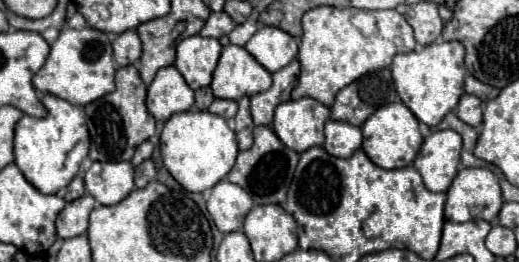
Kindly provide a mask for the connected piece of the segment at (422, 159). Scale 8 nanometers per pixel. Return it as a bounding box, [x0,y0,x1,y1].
[414,130,462,192]

